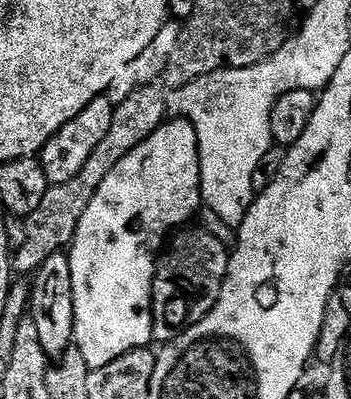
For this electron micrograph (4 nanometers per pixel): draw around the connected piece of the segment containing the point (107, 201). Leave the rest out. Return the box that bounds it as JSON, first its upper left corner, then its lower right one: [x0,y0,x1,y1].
[68,117,202,369]

